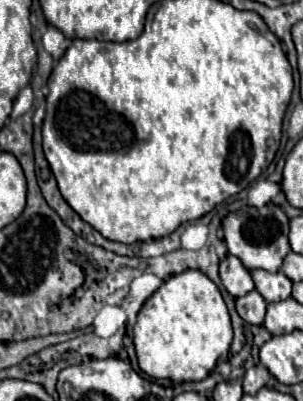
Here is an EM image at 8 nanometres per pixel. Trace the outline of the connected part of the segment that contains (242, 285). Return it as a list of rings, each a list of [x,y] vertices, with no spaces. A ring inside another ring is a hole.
[[[227,255],[219,265],[221,283],[233,297],[243,297],[255,289],[251,273],[243,267],[243,263],[235,255]]]

